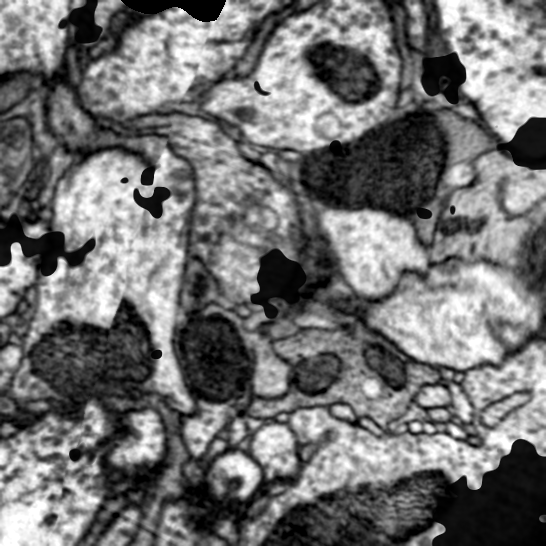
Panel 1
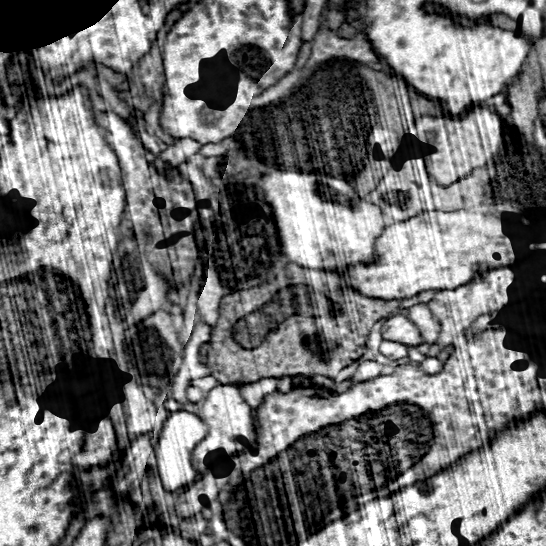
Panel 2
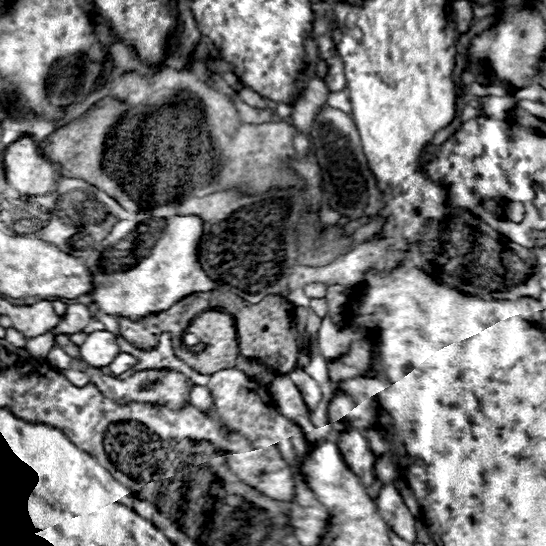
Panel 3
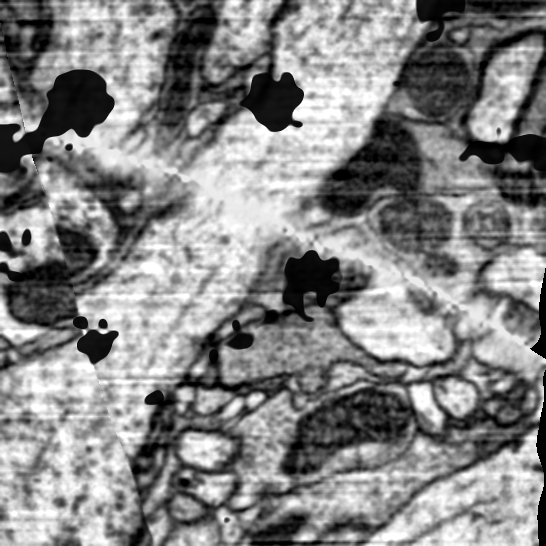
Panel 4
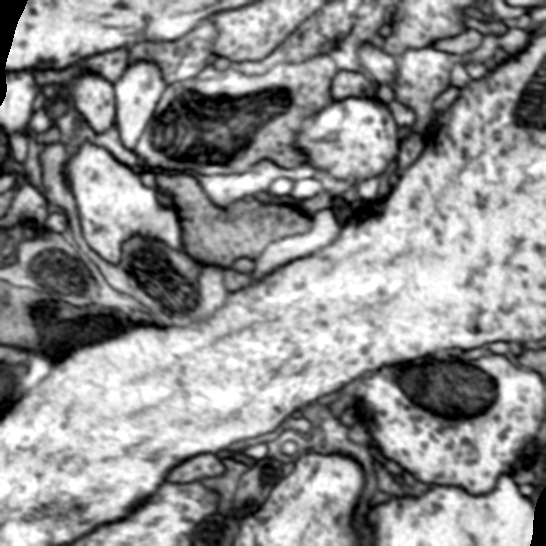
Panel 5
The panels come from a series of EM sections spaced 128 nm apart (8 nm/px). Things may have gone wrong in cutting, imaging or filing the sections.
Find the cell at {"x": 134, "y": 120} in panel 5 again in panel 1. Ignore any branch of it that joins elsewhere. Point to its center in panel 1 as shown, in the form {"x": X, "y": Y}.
{"x": 439, "y": 415}

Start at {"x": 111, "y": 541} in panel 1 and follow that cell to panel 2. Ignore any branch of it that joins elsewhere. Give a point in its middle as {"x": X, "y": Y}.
{"x": 92, "y": 539}

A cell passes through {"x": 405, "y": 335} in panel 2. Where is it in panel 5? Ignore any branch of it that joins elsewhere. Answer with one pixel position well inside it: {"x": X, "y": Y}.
{"x": 95, "y": 98}

